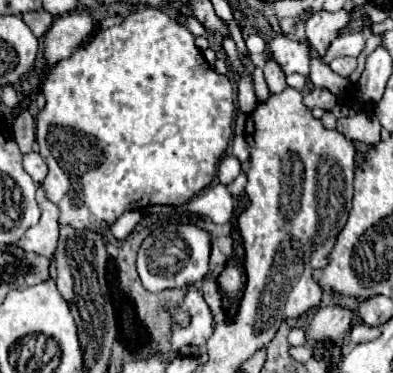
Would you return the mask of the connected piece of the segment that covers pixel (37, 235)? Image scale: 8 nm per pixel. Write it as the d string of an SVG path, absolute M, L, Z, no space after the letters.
M40 186L36 190L36 198L42 210L42 218L38 226L32 226L30 230L26 230L18 246L22 246L26 252L46 254L48 258L52 258L58 244L58 208L52 202L46 202L44 190Z

